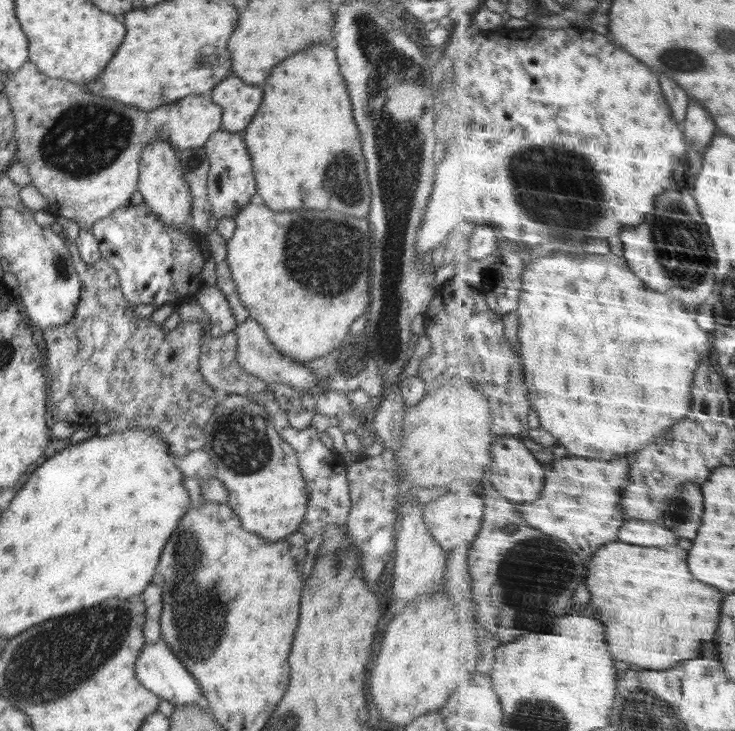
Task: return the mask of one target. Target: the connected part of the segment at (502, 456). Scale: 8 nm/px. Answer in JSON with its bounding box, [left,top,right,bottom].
[489,436,547,503]

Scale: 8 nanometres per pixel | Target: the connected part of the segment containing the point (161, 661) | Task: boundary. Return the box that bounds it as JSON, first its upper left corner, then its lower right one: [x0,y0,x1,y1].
[135,640,206,711]

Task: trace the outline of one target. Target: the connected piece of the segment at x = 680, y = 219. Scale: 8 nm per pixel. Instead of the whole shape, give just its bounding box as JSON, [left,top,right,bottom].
[622,187,718,306]

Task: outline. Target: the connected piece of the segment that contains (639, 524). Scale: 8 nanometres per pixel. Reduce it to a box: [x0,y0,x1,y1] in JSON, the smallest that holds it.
[621,520,680,546]

